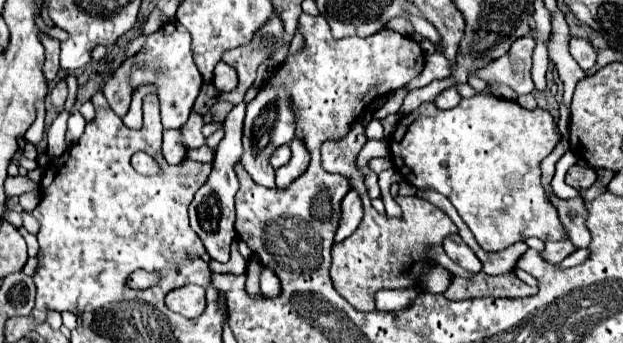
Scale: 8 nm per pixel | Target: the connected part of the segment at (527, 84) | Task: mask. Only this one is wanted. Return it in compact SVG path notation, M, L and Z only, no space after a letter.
M530 35L520 37L512 43L512 47L506 55L472 71L472 75L484 79L486 83L508 85L518 95L530 93L534 89L534 81L530 77L532 53L534 53L534 39Z

